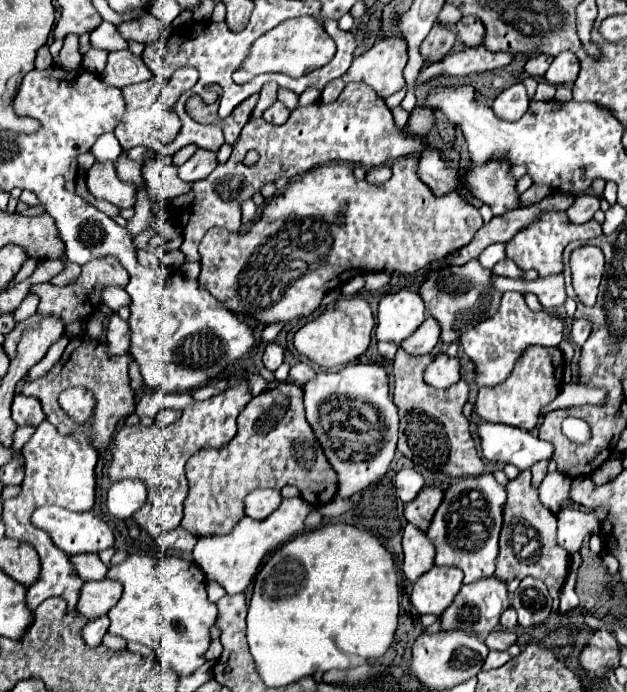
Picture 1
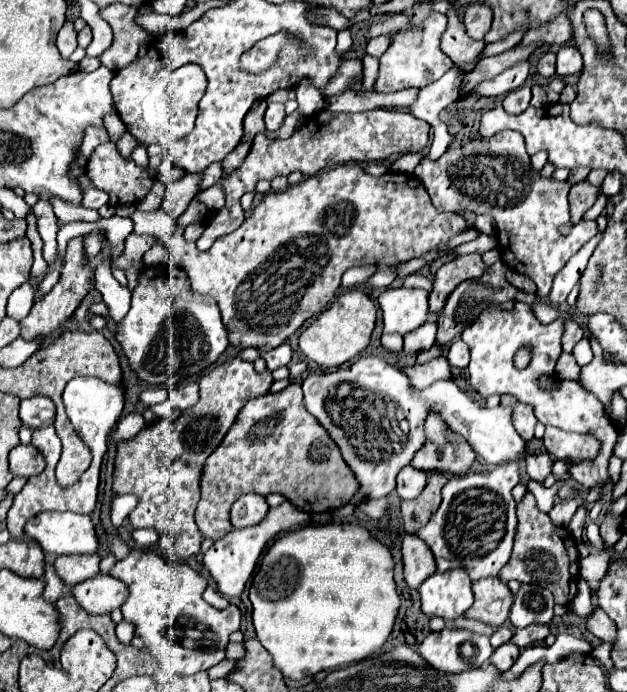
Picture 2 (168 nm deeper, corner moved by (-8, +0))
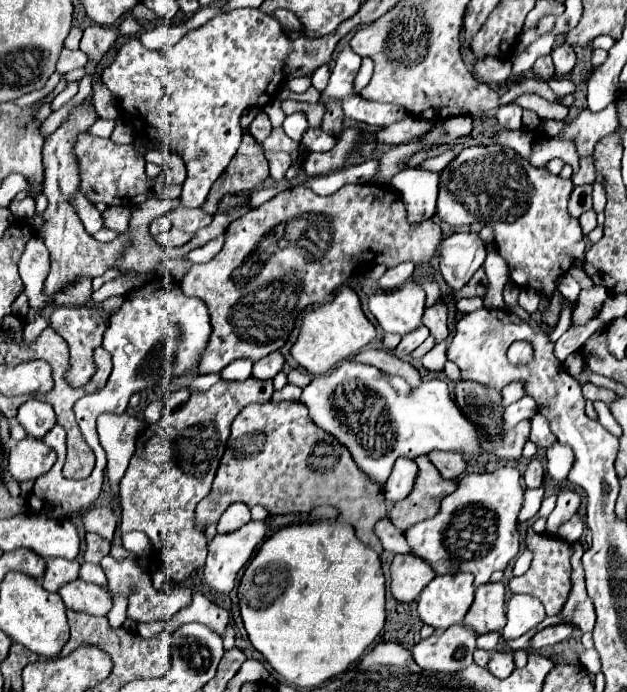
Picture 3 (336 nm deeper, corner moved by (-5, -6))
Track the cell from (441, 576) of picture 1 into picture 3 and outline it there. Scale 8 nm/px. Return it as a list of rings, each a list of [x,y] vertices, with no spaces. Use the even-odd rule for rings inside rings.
[[[443,574],[435,576],[423,588],[417,600],[417,610],[425,624],[445,630],[463,622],[473,598],[473,574]]]

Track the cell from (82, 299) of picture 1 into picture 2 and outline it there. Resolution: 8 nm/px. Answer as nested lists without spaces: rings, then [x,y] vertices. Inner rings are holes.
[[[130,234],[130,236],[126,238],[124,252],[122,252],[118,258],[114,258],[114,260],[110,262],[110,266],[112,266],[112,268],[122,268],[124,272],[126,272],[128,268],[132,268],[132,266],[140,266],[144,252],[146,252],[154,242],[156,242],[154,236]]]

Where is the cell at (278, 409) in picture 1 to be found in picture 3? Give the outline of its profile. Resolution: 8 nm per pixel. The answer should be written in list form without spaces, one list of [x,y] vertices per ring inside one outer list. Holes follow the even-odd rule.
[[[265,402],[265,404],[249,404],[245,406],[231,424],[231,436],[227,440],[227,450],[221,458],[213,490],[207,498],[197,504],[197,524],[207,528],[217,522],[221,514],[235,502],[243,502],[247,506],[263,506],[269,514],[289,514],[289,512],[311,512],[319,504],[331,504],[341,510],[341,520],[355,528],[355,534],[373,548],[377,554],[383,552],[381,540],[375,534],[375,524],[387,518],[385,494],[383,486],[373,482],[351,458],[349,450],[331,434],[315,426],[315,422],[307,414],[307,406],[303,402]]]

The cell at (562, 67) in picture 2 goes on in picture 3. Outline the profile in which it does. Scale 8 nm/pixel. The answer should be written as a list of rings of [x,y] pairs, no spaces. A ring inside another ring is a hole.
[[[565,42],[553,48],[551,58],[553,58],[553,64],[555,64],[555,76],[565,76],[575,66],[573,46],[565,46]]]

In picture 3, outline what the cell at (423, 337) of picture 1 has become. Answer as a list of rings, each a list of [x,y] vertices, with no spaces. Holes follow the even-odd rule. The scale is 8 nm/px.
[[[419,326],[417,330],[413,330],[413,332],[409,332],[409,334],[405,334],[405,336],[401,338],[401,342],[399,342],[397,348],[393,350],[393,354],[395,354],[397,358],[407,360],[409,354],[411,354],[427,336],[429,336],[429,330],[427,330],[425,326]]]

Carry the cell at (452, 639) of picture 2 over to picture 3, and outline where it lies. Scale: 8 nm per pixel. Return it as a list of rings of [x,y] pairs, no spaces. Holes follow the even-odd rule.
[[[457,624],[447,630],[435,630],[435,634],[417,642],[411,654],[425,670],[459,672],[473,664],[473,652],[477,650],[475,640],[477,634],[471,628]]]

